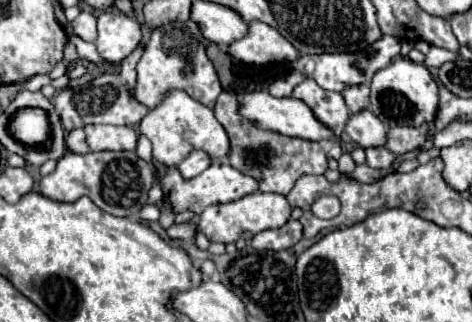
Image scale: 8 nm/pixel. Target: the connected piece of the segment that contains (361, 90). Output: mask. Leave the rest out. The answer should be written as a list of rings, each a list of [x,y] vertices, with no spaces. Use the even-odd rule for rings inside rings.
[[[364,84],[364,86],[350,86],[348,90],[342,92],[344,100],[346,100],[346,106],[352,114],[358,114],[362,110],[368,108],[368,102],[370,102],[370,88]]]

